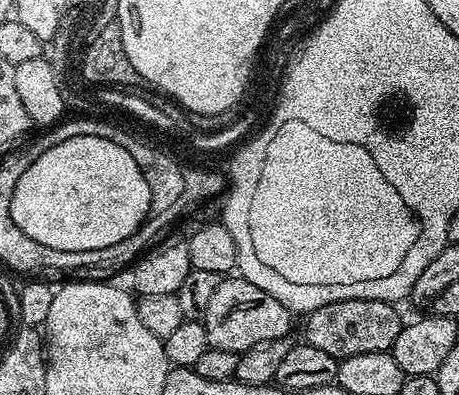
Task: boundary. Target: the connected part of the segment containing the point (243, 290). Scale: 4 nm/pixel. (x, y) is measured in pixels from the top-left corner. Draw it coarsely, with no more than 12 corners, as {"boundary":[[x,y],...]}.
{"boundary":[[227,276],[201,321],[240,355],[290,335],[292,311]]}

